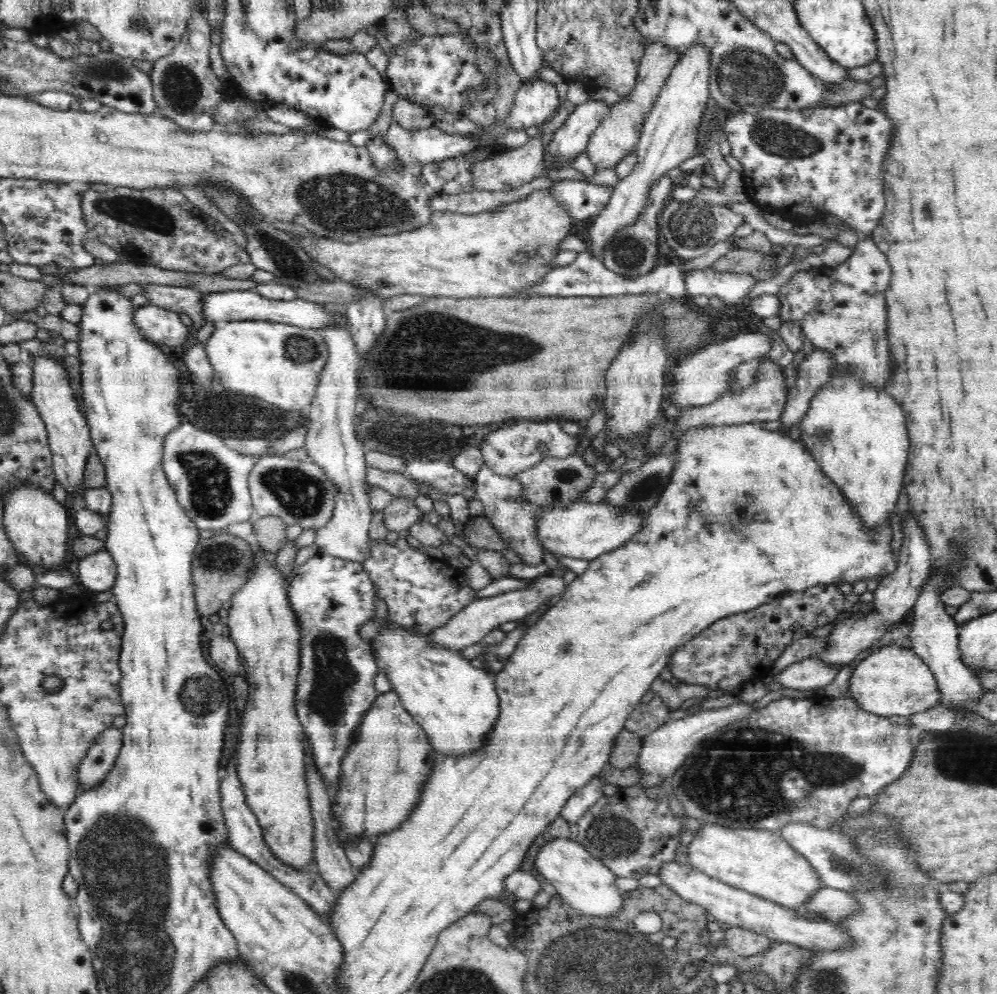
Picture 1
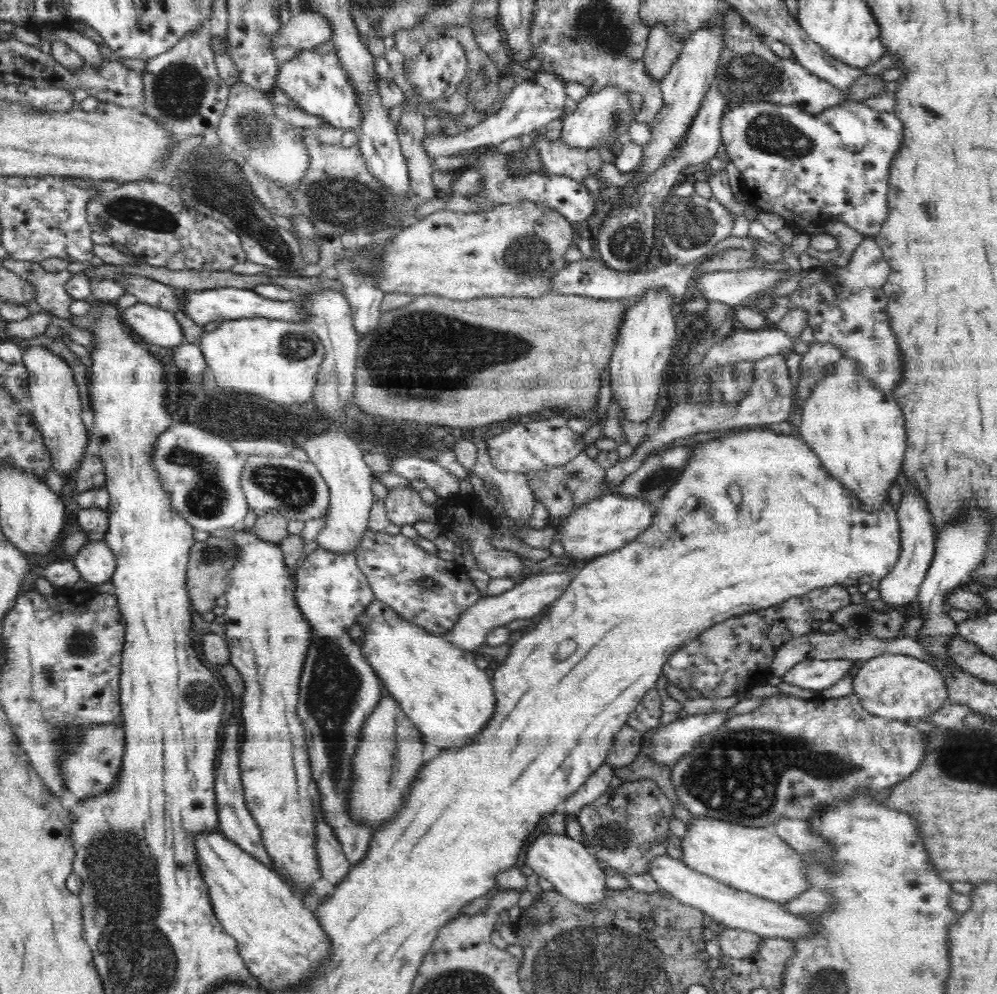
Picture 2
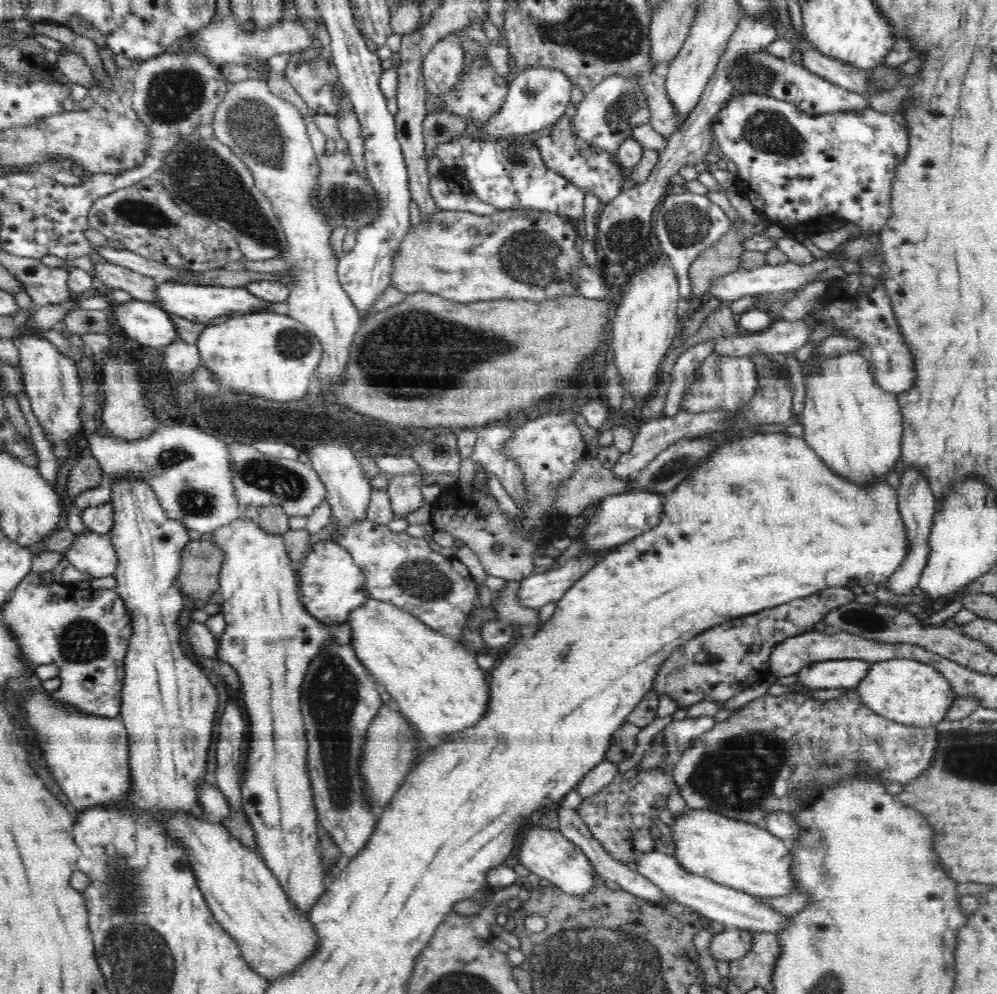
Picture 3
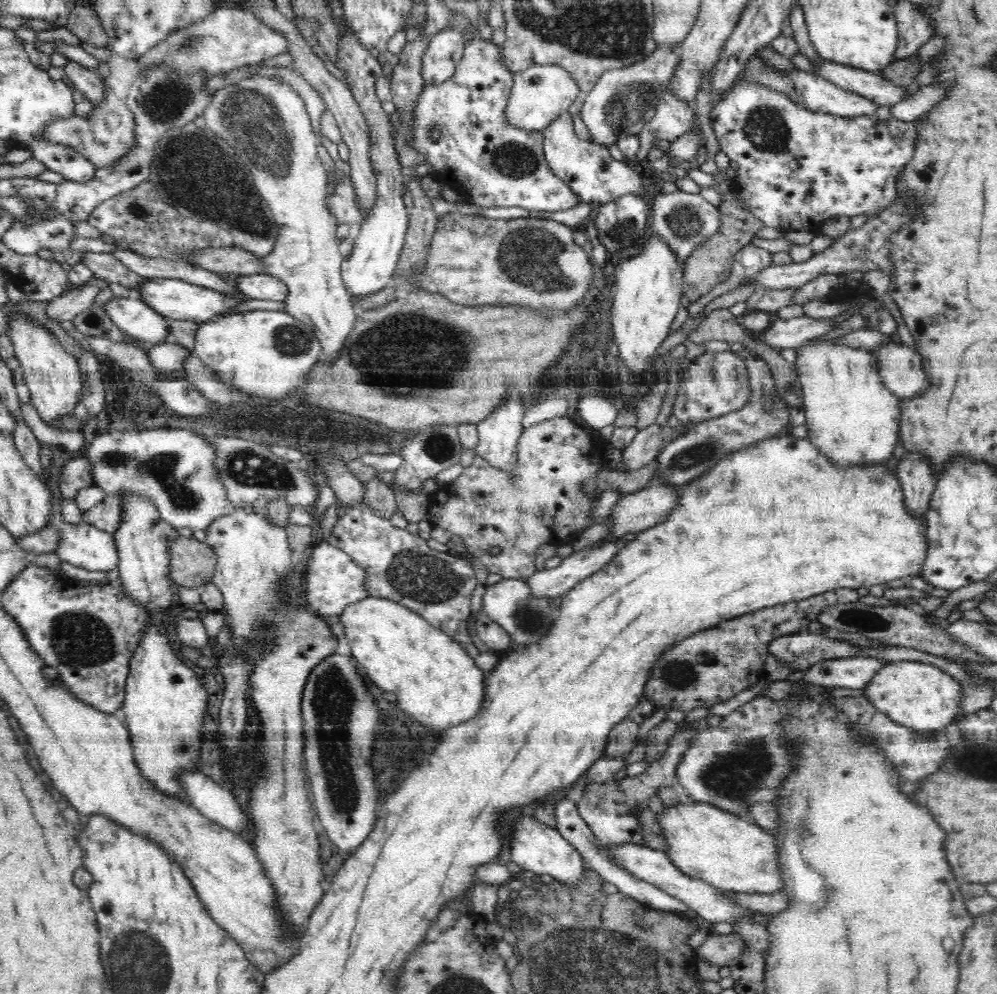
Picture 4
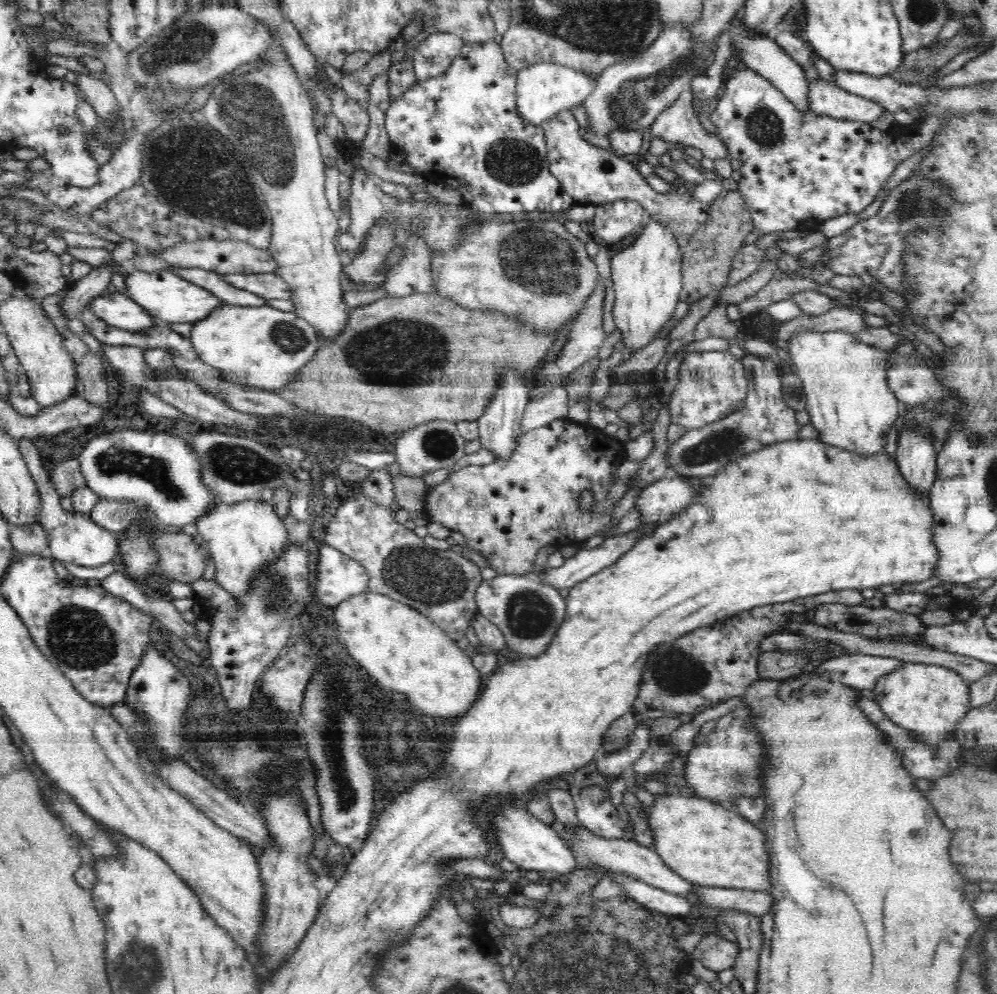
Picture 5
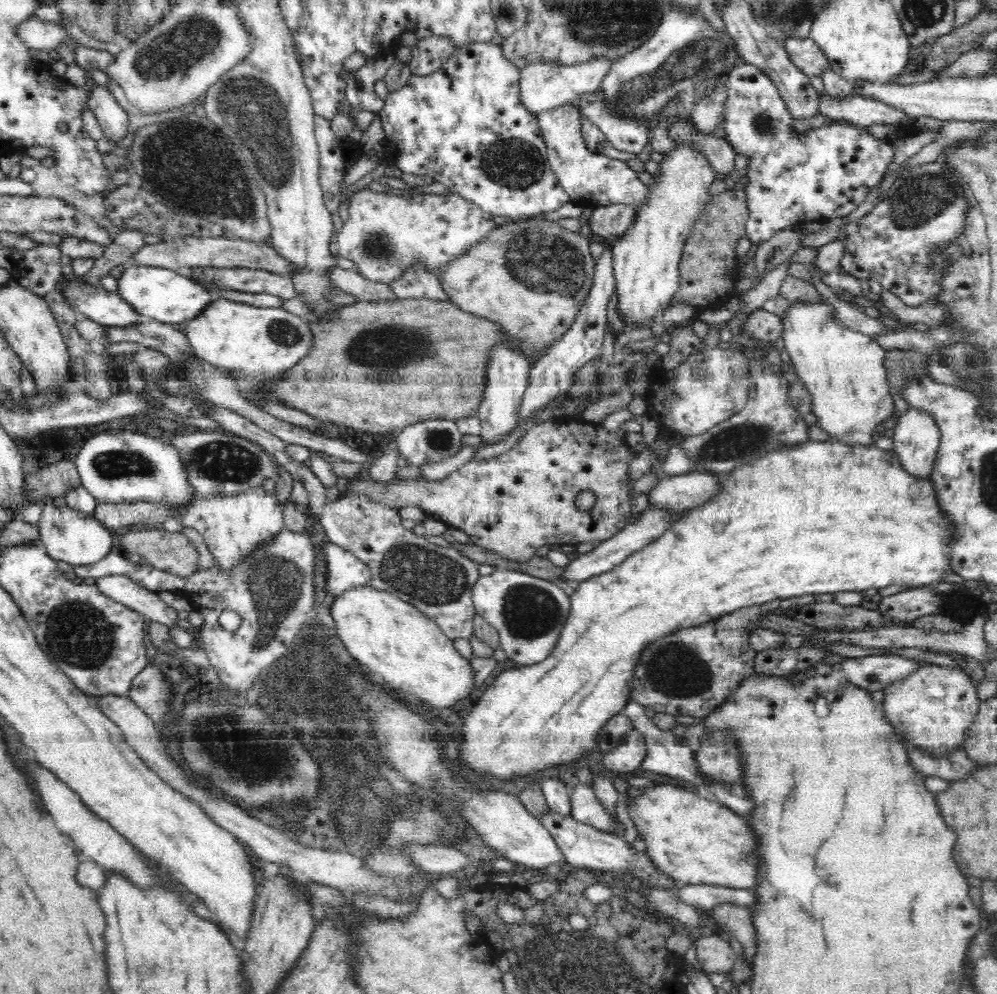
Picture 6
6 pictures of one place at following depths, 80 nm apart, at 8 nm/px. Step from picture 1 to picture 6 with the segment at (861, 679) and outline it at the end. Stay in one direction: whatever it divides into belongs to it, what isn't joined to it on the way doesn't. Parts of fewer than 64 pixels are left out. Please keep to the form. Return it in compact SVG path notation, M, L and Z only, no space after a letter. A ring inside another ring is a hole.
M937 665L920 667L915 674L886 686L883 692L882 708L896 732L930 755L948 755L955 747L962 747L981 704L978 689L965 672Z

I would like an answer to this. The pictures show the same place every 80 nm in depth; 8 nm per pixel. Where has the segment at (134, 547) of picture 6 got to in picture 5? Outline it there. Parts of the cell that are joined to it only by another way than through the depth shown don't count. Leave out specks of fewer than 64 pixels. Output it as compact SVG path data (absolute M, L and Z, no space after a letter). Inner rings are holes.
M166 533L158 538L158 572L178 582L193 584L206 578L206 570L210 570L210 562L214 562L210 547L202 542L195 542L190 535Z

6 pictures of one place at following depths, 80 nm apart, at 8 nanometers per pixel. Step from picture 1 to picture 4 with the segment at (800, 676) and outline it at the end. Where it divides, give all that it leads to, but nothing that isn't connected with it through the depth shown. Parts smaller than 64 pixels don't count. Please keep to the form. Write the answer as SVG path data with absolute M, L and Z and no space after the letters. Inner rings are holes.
M852 656L819 662L807 670L804 681L820 687L864 689L882 667L890 664L878 658Z

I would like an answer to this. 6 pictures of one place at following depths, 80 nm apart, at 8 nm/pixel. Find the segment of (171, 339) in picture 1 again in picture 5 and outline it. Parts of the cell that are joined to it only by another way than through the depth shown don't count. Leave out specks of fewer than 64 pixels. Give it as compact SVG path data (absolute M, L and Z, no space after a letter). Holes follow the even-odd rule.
M106 290L94 298L87 308L87 316L92 315L104 319L110 326L136 334L150 334L160 323L141 304L118 291L109 294Z

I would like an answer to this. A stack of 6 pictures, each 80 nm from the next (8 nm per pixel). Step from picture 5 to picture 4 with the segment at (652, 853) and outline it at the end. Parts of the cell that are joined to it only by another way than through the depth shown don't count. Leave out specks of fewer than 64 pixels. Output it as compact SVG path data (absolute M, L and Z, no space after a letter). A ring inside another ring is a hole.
M614 845L612 848L605 849L613 856L613 861L625 868L628 872L632 872L634 876L644 879L646 882L661 888L666 894L686 903L690 911L693 911L700 917L710 921L713 924L726 923L729 925L734 922L755 922L758 925L768 925L771 916L762 914L756 910L746 910L741 903L732 897L732 892L721 890L716 886L710 886L710 883L704 882L700 878L690 878L688 874L684 874L674 863L666 856L663 850L656 850L646 845Z

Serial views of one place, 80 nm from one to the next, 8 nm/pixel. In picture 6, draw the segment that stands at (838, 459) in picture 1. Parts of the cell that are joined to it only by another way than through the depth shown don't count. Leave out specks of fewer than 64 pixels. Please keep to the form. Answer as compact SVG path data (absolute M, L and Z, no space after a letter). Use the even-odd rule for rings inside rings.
M791 302L790 310L781 317L784 340L784 355L796 366L795 372L804 380L808 388L812 413L818 419L818 425L831 437L832 442L842 442L848 446L854 444L872 444L872 432L878 424L884 424L886 418L896 412L892 404L892 394L887 382L888 371L884 370L885 350L873 337L863 335L832 319L834 313L830 302Z

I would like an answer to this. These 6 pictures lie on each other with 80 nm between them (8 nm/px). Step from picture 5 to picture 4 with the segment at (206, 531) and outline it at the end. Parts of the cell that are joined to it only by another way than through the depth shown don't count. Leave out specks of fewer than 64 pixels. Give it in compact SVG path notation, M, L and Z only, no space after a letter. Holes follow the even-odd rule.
M244 507L240 509L234 509L234 512L228 513L226 516L216 520L208 529L204 529L205 538L204 542L213 547L214 554L218 555L217 565L214 569L214 584L219 588L220 592L223 594L224 608L223 612L225 614L225 622L228 623L230 627L231 636L231 646L228 647L226 653L234 658L239 658L239 660L248 660L251 662L251 678L248 686L252 686L252 690L249 690L250 700L254 702L256 710L260 712L260 718L264 722L264 766L262 766L262 780L254 786L252 790L252 796L250 797L250 810L252 810L252 818L254 818L254 826L256 826L256 840L251 840L251 843L256 846L256 852L265 867L265 874L268 875L270 882L273 883L274 890L277 893L277 902L280 902L281 910L284 912L286 919L290 920L289 926L293 926L293 930L304 930L304 923L311 918L314 912L315 906L318 906L321 898L325 894L323 888L321 887L321 882L324 881L324 874L322 873L322 868L320 868L320 857L318 856L318 833L312 826L314 818L316 818L316 811L312 812L312 806L308 802L308 790L306 790L306 782L308 782L309 776L306 776L302 772L302 760L300 756L303 754L304 748L304 729L303 729L303 717L300 714L301 703L302 703L302 693L304 692L305 684L307 679L310 677L311 671L318 666L319 662L322 661L326 656L330 656L336 648L338 648L338 642L336 642L337 636L332 636L330 632L329 619L318 620L318 615L312 616L312 612L306 612L304 608L298 608L297 604L292 604L290 598L288 598L288 584L289 574L293 572L294 566L298 564L299 559L294 551L290 549L288 544L288 537L286 534L285 527L278 526L270 519L268 515L262 515L261 513L254 513L251 511L251 507Z

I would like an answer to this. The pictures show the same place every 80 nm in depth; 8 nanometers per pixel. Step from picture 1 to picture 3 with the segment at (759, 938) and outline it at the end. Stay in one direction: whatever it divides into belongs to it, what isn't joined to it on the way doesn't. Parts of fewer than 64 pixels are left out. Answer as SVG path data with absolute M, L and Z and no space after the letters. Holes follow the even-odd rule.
M721 928L713 932L709 946L710 956L714 960L729 963L748 954L753 942L754 938L749 931L738 928Z

